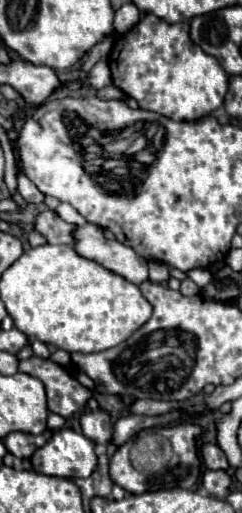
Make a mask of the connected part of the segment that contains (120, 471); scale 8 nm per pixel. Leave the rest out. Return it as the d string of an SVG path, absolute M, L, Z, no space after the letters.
M131 441L121 445L111 457L111 463L109 463L111 479L113 483L119 483L119 487L123 487L127 493L145 493L147 483L143 475L137 469L133 469L129 461L129 449L131 449Z

